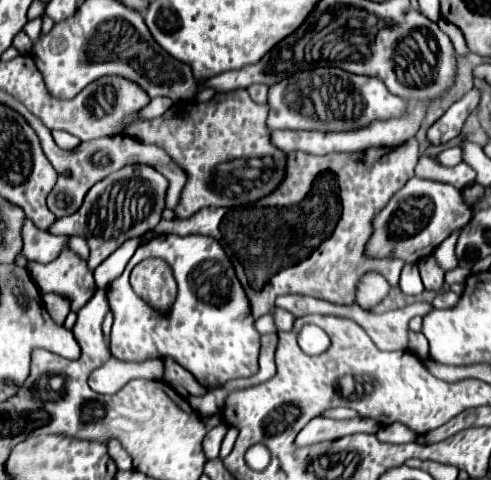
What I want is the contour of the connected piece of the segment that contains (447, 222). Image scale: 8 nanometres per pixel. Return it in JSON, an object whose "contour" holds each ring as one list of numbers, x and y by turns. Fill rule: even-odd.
{"contour":[[412,177,374,217,374,231,366,243,366,255,372,259,402,259,404,263,418,263,428,257,448,235,462,229,474,213,464,193,454,185]]}

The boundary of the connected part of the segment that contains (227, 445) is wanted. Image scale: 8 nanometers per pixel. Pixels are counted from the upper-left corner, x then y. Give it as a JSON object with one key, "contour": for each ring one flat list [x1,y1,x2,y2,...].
{"contour":[[230,427,222,441,219,458,223,460,230,454,233,449,234,443,238,436,238,430,235,427]]}

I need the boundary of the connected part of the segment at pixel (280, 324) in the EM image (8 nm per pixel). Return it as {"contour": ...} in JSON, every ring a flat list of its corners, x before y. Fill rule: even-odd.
{"contour":[[276,309,276,327,278,327,278,331,290,331,292,323,294,323,294,315,286,313,284,309]]}

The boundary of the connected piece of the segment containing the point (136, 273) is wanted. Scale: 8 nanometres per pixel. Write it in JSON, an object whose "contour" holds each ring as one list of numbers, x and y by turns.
{"contour":[[149,258,132,271,130,283,134,285,134,291,144,297,146,301,152,301,152,305,162,311,166,311,174,297,176,297,176,279,172,273,172,267,159,258]]}

